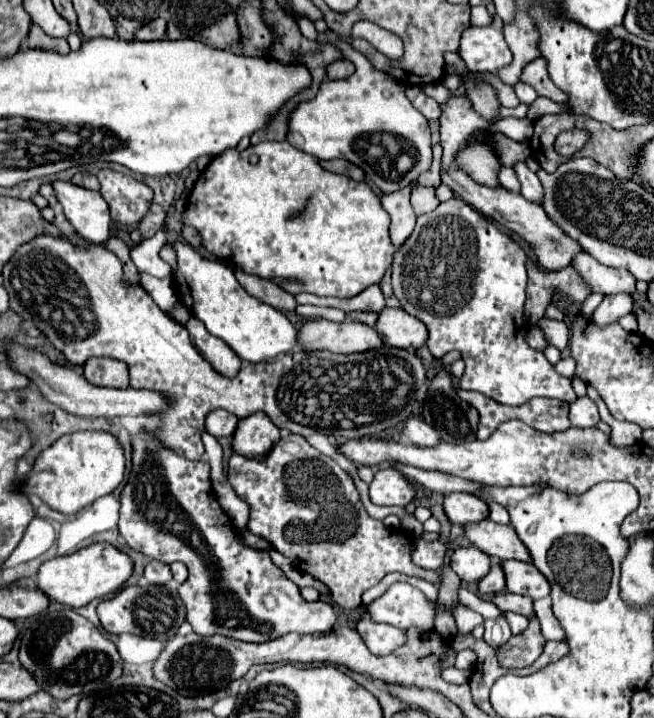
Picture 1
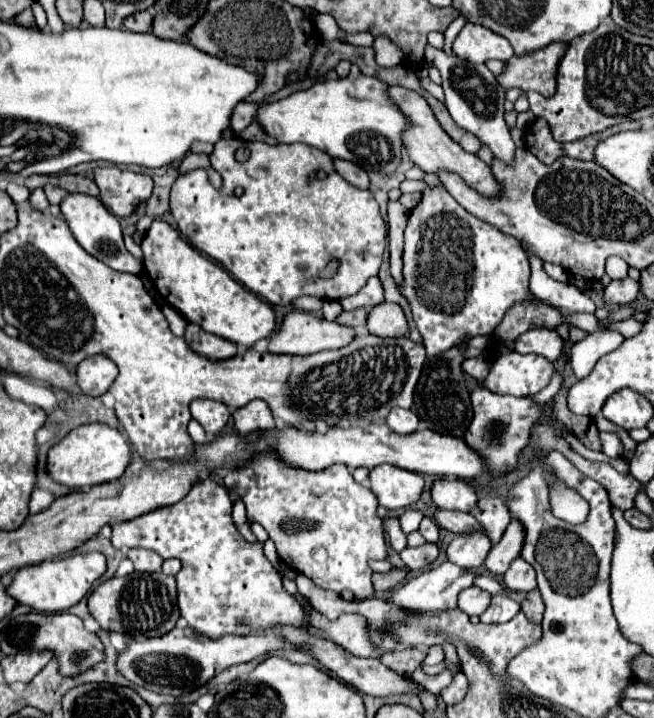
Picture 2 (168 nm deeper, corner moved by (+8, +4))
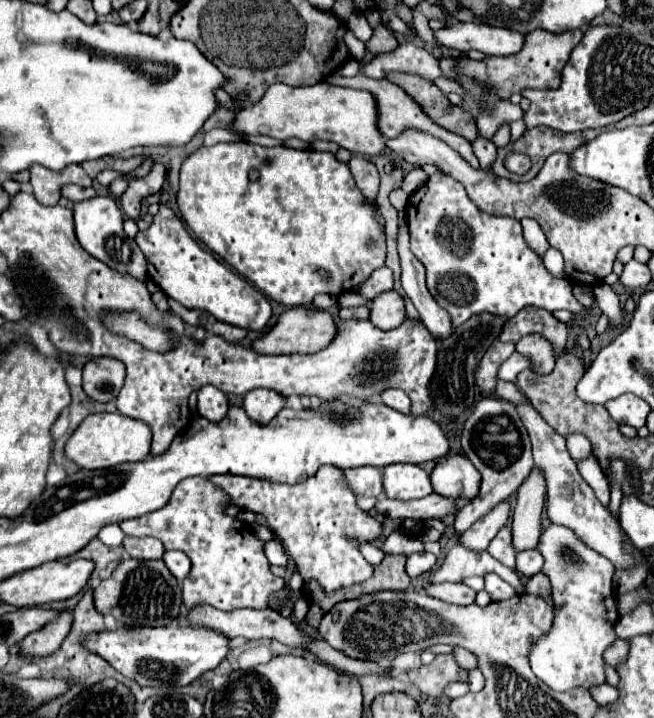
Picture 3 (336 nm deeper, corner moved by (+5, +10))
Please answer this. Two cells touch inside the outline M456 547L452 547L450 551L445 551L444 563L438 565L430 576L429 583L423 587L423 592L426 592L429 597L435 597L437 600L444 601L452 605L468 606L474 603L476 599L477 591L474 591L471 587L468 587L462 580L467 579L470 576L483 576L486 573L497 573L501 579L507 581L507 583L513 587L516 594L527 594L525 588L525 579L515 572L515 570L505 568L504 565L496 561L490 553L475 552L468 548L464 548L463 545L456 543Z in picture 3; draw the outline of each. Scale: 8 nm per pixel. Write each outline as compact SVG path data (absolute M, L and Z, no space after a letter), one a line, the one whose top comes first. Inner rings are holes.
M456 543L450 551L445 551L444 563L438 565L430 576L429 583L459 583L470 576L483 576L486 573L497 573L501 579L513 587L516 594L527 594L525 579L515 570L505 568L490 553L475 552Z
M462 582L428 583L422 590L429 597L435 597L437 600L458 606L472 605L477 594L477 591Z

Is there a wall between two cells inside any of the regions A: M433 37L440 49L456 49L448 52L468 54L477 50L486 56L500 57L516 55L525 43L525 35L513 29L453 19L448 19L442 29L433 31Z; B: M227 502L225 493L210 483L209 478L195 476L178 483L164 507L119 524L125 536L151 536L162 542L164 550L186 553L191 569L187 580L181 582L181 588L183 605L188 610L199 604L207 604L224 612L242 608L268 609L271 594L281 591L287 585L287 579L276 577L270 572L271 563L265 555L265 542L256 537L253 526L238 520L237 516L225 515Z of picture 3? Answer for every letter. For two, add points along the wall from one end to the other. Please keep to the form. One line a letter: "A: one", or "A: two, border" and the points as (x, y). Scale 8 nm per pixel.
A: one
B: one

